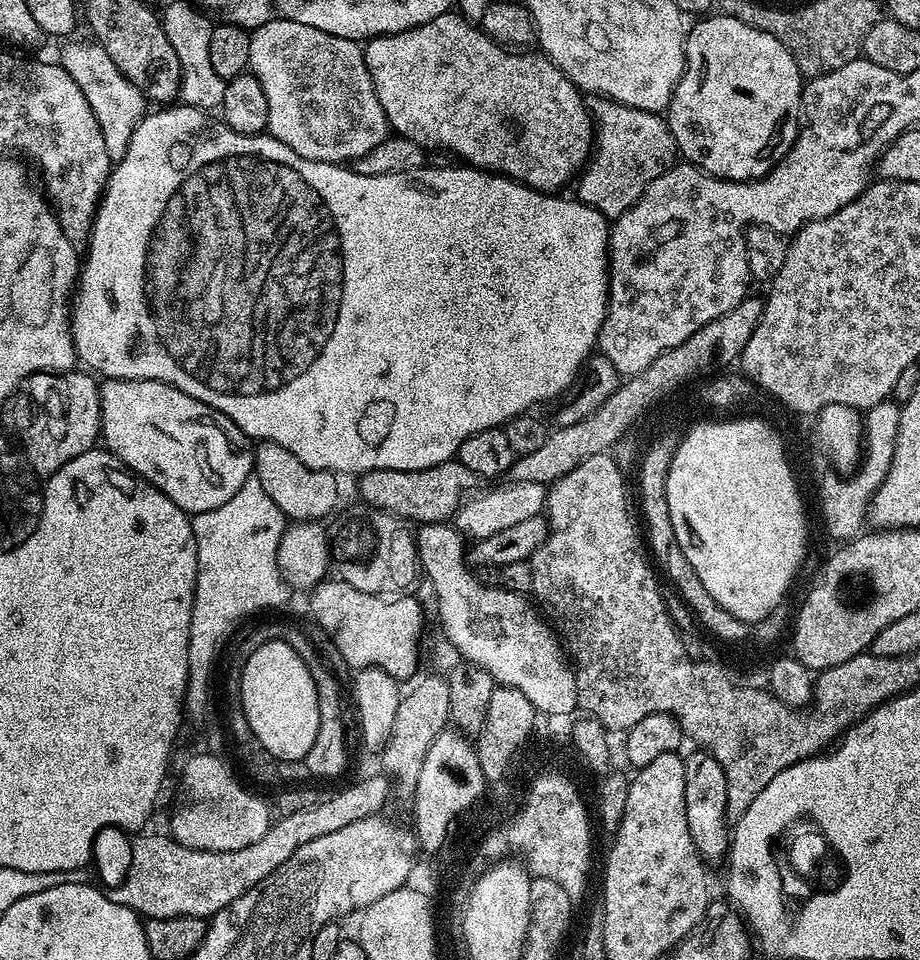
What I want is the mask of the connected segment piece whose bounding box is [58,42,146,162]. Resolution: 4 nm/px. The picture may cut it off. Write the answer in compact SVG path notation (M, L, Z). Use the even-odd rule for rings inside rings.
M97 42L66 45L60 52L58 63L70 74L70 78L74 78L74 82L78 82L78 90L82 90L86 102L90 102L90 110L94 110L102 138L106 138L106 154L110 154L112 161L119 162L134 138L136 127L145 118L143 92L114 66L113 59Z

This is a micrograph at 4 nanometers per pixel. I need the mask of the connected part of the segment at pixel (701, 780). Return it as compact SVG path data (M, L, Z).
M692 750L684 756L686 770L686 826L690 826L690 838L701 860L723 861L730 847L730 824L724 819L726 812L726 776L710 753Z

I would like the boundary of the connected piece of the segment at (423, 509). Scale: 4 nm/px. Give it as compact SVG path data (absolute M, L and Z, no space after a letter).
M453 458L422 470L374 470L359 477L360 496L369 508L389 512L405 522L421 526L451 521L469 494L477 491L478 477Z

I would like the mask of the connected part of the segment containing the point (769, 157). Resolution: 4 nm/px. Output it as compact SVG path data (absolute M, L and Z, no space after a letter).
M708 14L697 19L700 21L693 28L691 25L690 31L687 33L684 42L684 73L666 109L668 128L672 131L672 137L679 155L687 163L695 164L696 167L703 170L703 172L707 172L708 175L716 176L719 180L760 180L763 176L767 176L779 164L782 157L792 149L792 143L796 141L796 134L800 130L802 120L802 77L798 62L794 62L790 50L786 50L786 46L782 46L782 42L778 42L778 38L774 38L774 34L766 34L754 26L746 26L746 22L740 22L733 16L712 15Z

